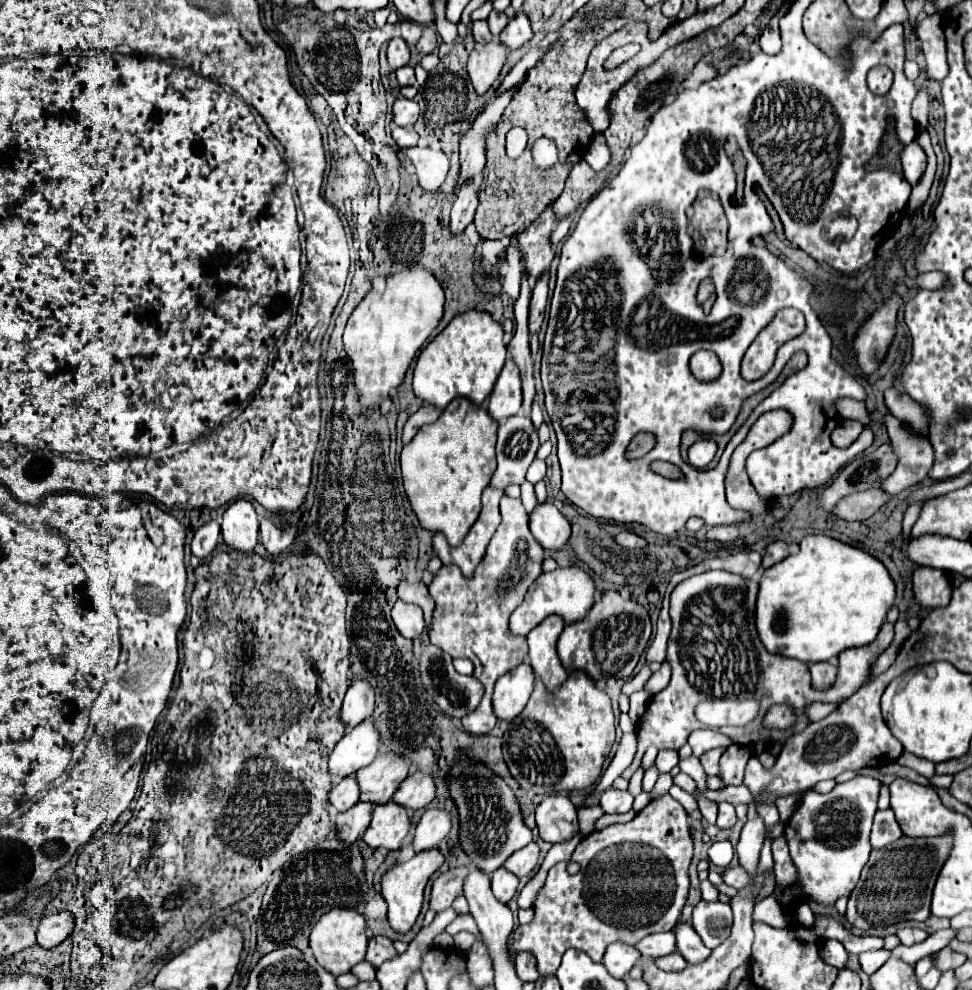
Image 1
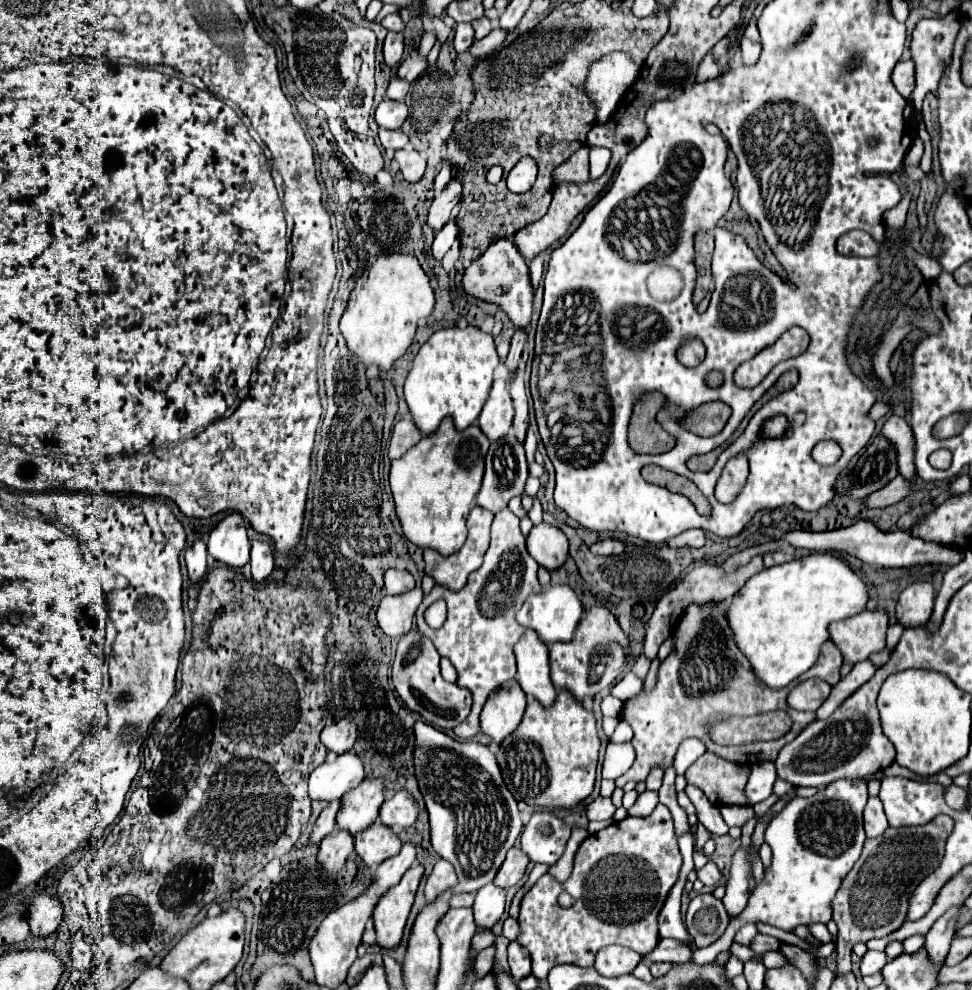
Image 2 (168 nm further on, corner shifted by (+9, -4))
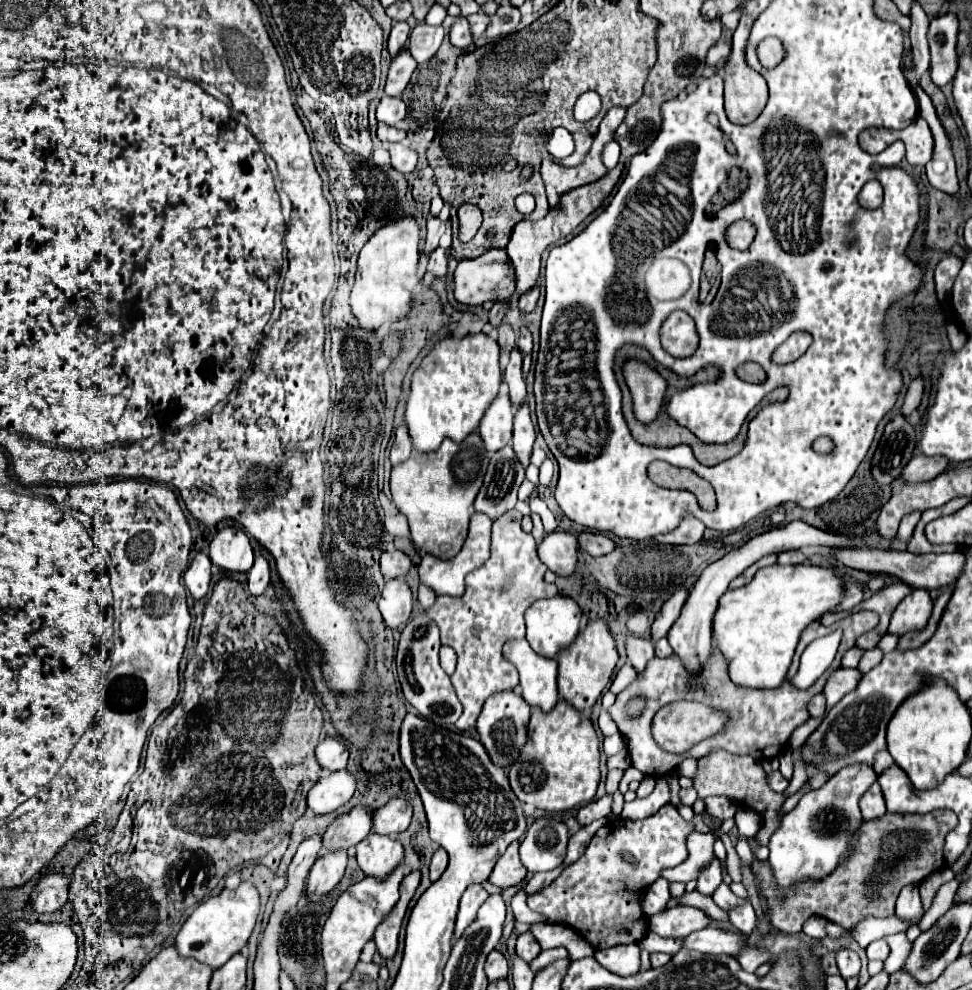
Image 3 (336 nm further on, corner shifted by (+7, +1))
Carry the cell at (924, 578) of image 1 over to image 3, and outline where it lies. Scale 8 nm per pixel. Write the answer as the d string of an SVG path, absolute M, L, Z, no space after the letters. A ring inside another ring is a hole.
M914 589L908 597L900 601L896 607L888 633L892 635L906 635L910 631L920 631L928 625L928 619L932 615L932 599L926 589Z

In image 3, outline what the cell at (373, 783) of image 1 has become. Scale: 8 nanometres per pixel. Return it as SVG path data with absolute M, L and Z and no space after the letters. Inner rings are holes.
M354 807L338 817L322 835L326 851L338 851L358 845L372 829L372 813L366 807Z

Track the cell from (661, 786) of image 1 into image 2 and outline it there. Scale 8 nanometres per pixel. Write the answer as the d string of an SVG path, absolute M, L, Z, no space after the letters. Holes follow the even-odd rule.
M646 790L638 796L634 806L628 808L628 814L630 816L648 816L652 812L652 808L656 808L656 804L658 804L658 792Z

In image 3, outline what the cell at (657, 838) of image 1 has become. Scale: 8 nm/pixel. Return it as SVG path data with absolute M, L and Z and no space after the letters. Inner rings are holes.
M664 805L656 815L642 819L642 821L628 821L628 819L612 821L612 825L604 825L602 829L598 829L598 833L592 837L590 845L586 847L584 855L576 863L566 867L562 871L562 875L556 881L552 881L546 889L528 897L528 907L544 913L552 921L568 923L572 929L582 933L584 939L590 941L594 949L606 949L606 947L614 947L614 945L622 945L622 943L638 943L648 931L646 917L638 903L640 891L644 887L648 887L650 883L654 883L660 877L662 869L676 867L678 863L686 861L686 855L688 855L686 835L690 835L692 831L694 831L694 825L690 821L684 821L678 815L674 805ZM620 851L630 851L636 857L636 861L638 861L636 869L632 869L630 863L620 859ZM576 867L588 867L588 873L582 873L582 869L576 869Z

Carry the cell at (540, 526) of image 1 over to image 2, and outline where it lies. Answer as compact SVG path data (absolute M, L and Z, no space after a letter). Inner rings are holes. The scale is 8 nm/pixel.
M540 522L530 530L526 546L532 558L548 570L560 568L568 554L568 538L560 528L548 522Z

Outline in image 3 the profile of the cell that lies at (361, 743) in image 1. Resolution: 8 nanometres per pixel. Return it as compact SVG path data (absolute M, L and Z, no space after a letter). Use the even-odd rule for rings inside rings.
M346 769L336 771L320 779L314 789L308 793L308 809L314 815L328 815L334 813L338 807L346 805L350 797L356 791L356 781L354 775L348 773Z

